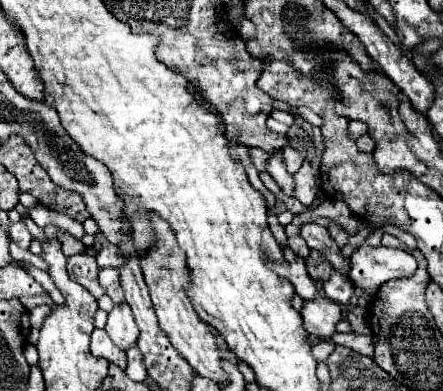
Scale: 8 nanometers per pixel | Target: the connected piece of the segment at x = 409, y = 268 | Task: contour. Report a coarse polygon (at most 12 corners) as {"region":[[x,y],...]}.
{"region":[[360,248],[350,280],[366,294],[410,276],[416,260],[394,248]]}

